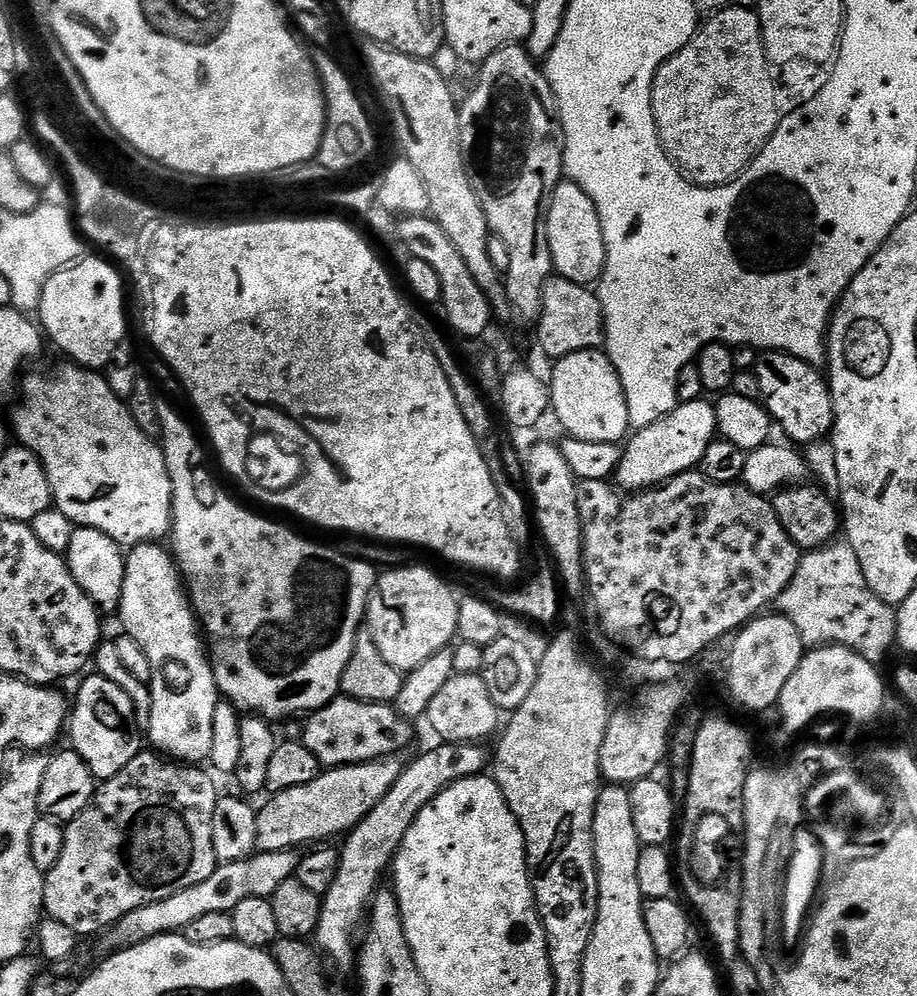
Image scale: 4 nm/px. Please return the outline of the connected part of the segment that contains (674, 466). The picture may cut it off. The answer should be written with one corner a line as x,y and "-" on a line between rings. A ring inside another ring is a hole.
711,399
677,403
676,408
666,414
666,418
658,418
658,422
631,433
627,441
628,448
626,444
620,465
614,473
615,483
631,494
655,488
683,472
691,472
706,454
708,444
717,436
716,406

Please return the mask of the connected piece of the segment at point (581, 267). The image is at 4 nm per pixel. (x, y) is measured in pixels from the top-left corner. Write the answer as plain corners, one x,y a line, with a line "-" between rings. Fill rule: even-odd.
562,182
553,192
548,203
548,214
543,221
550,242
550,258
555,275
575,284
592,286
599,281
606,266
606,242
602,222
594,202
574,183

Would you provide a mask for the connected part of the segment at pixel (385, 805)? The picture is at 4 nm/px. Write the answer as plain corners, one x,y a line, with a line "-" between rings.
437,743
437,748
421,754
417,760
408,760
398,782
386,790
386,798
362,818
343,837
344,848
339,849
340,861
338,874
334,874
334,886
323,896
320,902
320,917
316,927
314,943
329,961
332,960
342,971
353,971
358,960
358,933
366,920
366,913
378,891
380,875
389,871
390,865
400,850
406,830
414,826
416,816
423,812
435,796
440,796
444,788
449,788
459,780
470,780
481,775
489,767
490,752
483,743
449,744

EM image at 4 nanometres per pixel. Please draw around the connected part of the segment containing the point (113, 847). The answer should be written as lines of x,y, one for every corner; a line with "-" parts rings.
142,750
114,778
103,781
97,787
92,801
84,807
72,820
67,821
64,829
64,841
62,842
62,855
58,857
58,863
51,868
44,878
44,912
50,918
63,922
74,930
77,937
95,937
103,933
114,922
118,922
130,910
138,910
142,906
150,906
150,902
162,902
162,898
170,898
170,894
178,894
178,890
186,890
186,886
198,886
198,882
206,882
210,874
214,874
217,866
217,858
214,854
214,834
210,831
210,825
214,823
214,806
218,799
216,784
204,773
205,769
183,762
177,762
171,758
165,758
152,750

